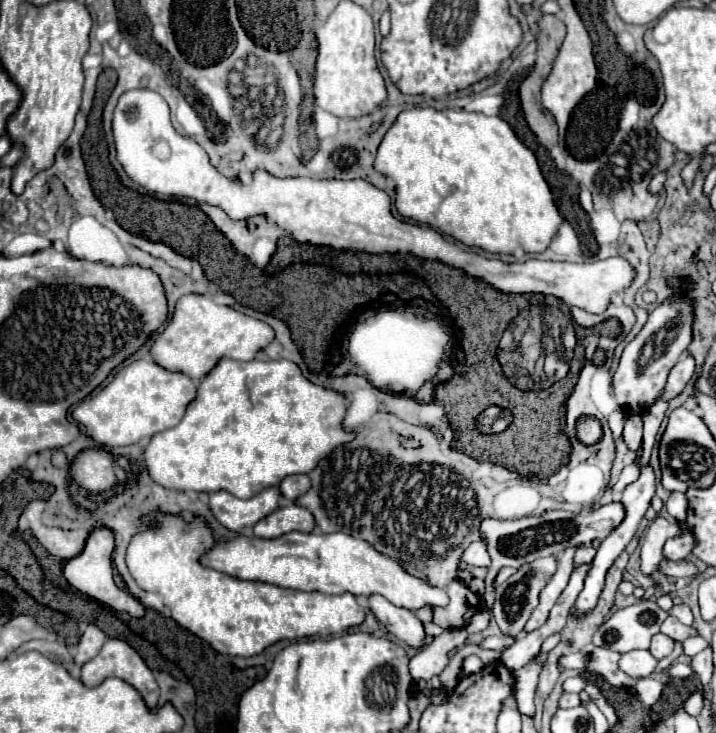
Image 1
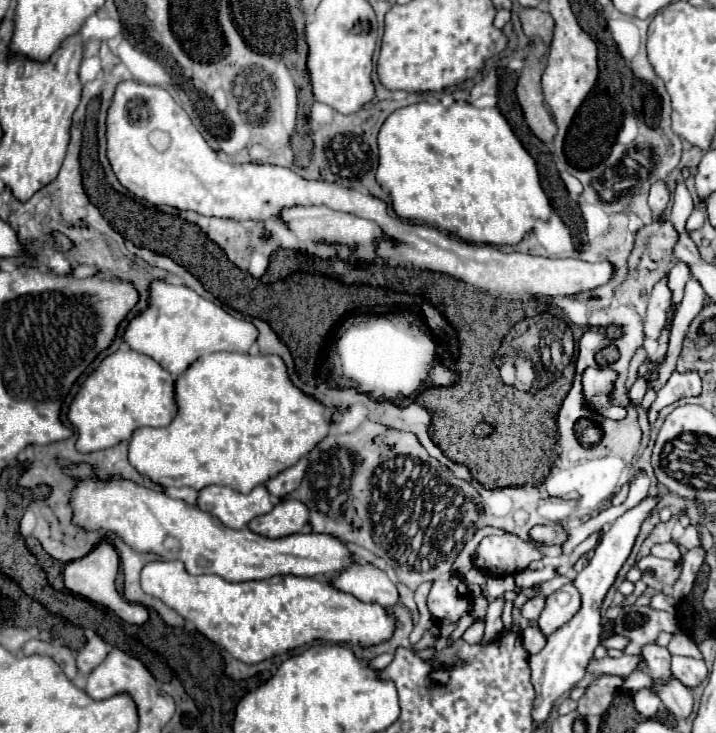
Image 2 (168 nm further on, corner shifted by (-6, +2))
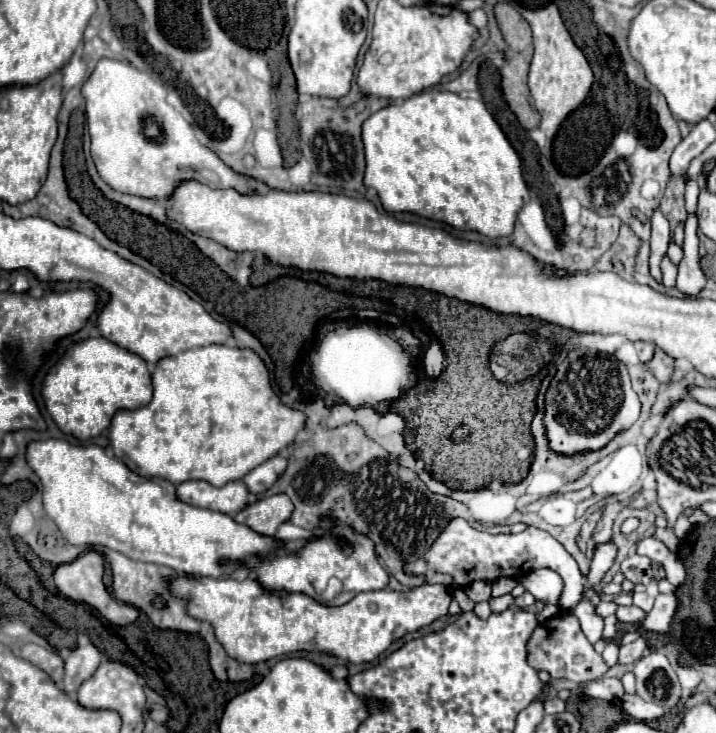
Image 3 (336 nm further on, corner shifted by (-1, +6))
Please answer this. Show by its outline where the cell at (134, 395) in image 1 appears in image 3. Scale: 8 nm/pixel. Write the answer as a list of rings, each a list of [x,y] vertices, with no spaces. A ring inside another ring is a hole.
[[[92,337],[76,343],[72,349],[68,349],[64,359],[56,367],[52,367],[52,371],[46,377],[42,395],[46,401],[46,409],[50,417],[56,421],[56,425],[66,435],[72,435],[80,441],[88,441],[92,437],[98,437],[102,431],[106,431],[110,427],[112,417],[120,409],[140,409],[142,405],[148,405],[152,401],[152,375],[146,361],[140,359],[138,355],[114,345],[104,337],[98,339]]]

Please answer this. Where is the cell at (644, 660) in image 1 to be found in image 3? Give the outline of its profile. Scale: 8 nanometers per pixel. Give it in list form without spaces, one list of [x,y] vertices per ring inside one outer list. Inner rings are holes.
[[[556,615],[544,623],[540,623],[528,643],[528,663],[538,671],[548,671],[552,679],[570,679],[576,683],[586,683],[594,679],[602,679],[608,671],[602,655],[594,651],[584,633],[580,631],[578,619],[572,615]]]

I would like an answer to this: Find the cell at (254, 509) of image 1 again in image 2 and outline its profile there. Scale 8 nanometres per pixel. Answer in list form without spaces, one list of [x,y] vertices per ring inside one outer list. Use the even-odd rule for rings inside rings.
[[[209,485],[199,491],[197,507],[219,517],[231,529],[243,529],[247,523],[273,509],[265,485],[257,485],[251,493],[243,495],[231,487]]]

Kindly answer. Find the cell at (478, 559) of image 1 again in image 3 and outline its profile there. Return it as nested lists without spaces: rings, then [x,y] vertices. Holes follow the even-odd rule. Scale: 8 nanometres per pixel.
[[[454,519],[454,521],[450,521],[450,525],[444,529],[444,533],[436,539],[436,543],[428,549],[428,553],[426,553],[426,557],[422,557],[422,561],[418,561],[418,565],[410,565],[410,569],[406,569],[406,571],[412,571],[412,573],[430,573],[430,571],[440,571],[440,573],[448,573],[448,575],[452,575],[454,577],[454,581],[460,585],[460,587],[466,587],[468,583],[472,583],[472,581],[476,581],[476,579],[484,579],[484,581],[496,581],[498,577],[522,577],[522,573],[528,573],[530,569],[542,569],[542,567],[548,567],[548,569],[552,569],[552,571],[556,571],[562,579],[564,579],[564,593],[562,593],[562,607],[564,609],[570,609],[570,607],[574,607],[576,603],[578,603],[578,597],[582,597],[582,585],[584,585],[584,575],[580,573],[580,569],[578,569],[578,565],[576,565],[576,561],[574,561],[574,557],[550,535],[550,533],[546,533],[546,531],[542,531],[542,529],[538,529],[538,527],[526,527],[522,533],[518,533],[518,535],[490,535],[490,533],[486,533],[486,531],[476,531],[476,529],[472,529],[470,527],[470,523],[468,521],[464,521],[464,519]]]

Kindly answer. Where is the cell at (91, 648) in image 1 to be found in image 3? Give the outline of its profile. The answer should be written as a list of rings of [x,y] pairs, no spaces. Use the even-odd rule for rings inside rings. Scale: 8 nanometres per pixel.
[[[92,643],[72,649],[66,659],[66,675],[64,675],[64,687],[62,687],[64,693],[74,697],[78,687],[94,675],[96,667],[102,663],[102,659],[104,659],[104,655]]]

